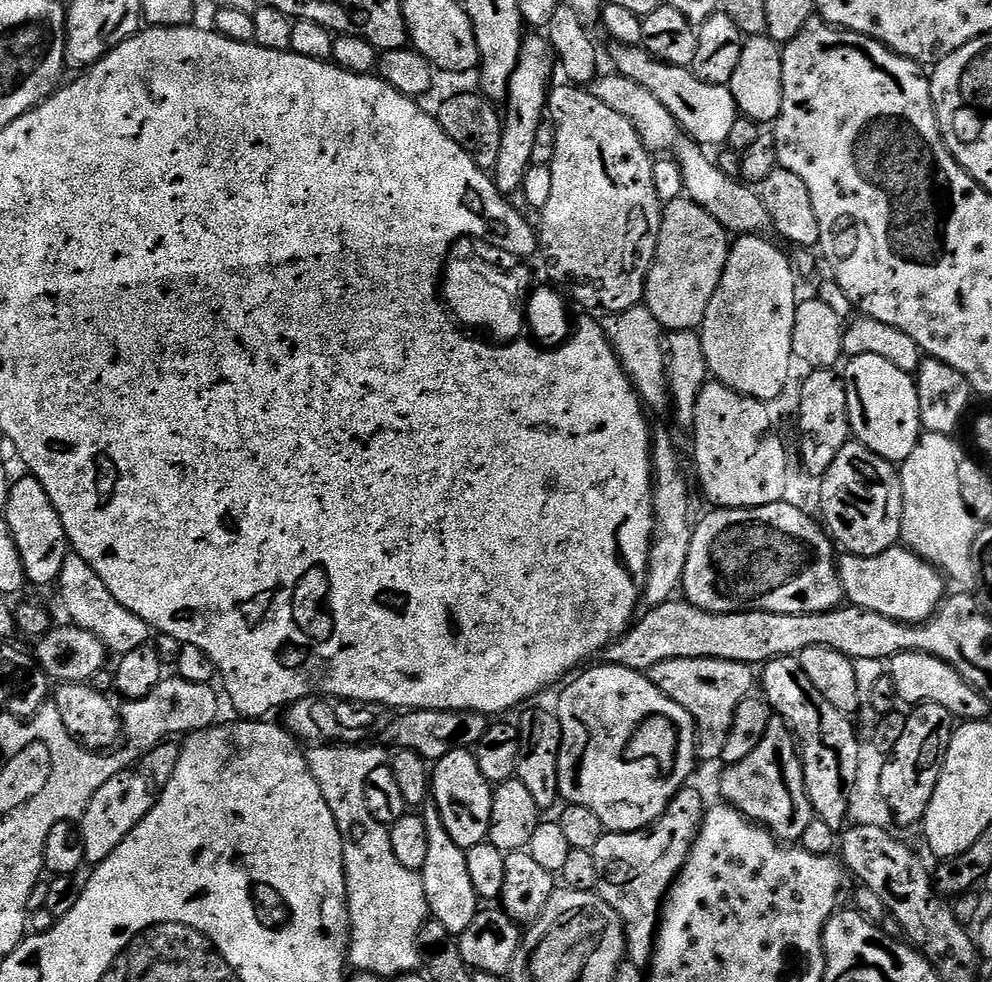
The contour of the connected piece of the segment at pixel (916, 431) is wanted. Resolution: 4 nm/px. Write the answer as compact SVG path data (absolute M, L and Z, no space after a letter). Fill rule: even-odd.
M878 354L854 356L847 363L843 365L842 379L851 435L859 443L874 450L874 454L899 465L910 458L910 454L914 454L914 446L922 435L915 379L909 373L898 370L894 362L886 362L886 358Z

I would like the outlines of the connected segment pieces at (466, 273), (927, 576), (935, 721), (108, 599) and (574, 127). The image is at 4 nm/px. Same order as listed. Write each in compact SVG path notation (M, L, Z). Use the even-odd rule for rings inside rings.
M465 238L456 241L448 252L442 273L443 303L461 325L469 324L464 325L469 329L481 328L492 335L489 337L493 341L511 342L521 339L526 328L526 293L530 288L528 272L524 268L503 268L487 260L476 249L476 244L475 239Z
M903 546L888 548L877 556L844 554L839 557L838 567L840 584L849 605L900 620L903 624L923 624L936 615L946 596L945 577Z
M937 703L919 704L907 717L906 728L887 755L880 779L880 793L892 812L893 823L896 826L919 825L923 821L938 778L944 769L946 750L949 749L956 729L955 717Z
M69 554L66 562L62 562L59 588L60 600L64 603L69 618L72 619L69 621L75 627L94 634L94 638L102 641L109 653L116 652L117 657L122 657L130 654L130 650L138 650L149 643L148 623L138 614L126 610L126 606L122 606L122 602L118 602L114 594L110 594L106 582L102 582L102 578L94 574L94 570L81 556Z
M568 82L562 84L561 88L553 87L548 94L546 112L550 117L550 123L556 127L556 141L554 142L554 158L550 165L552 170L550 199L547 200L546 206L539 209L538 212L538 216L540 216L540 224L538 220L538 252L541 257L544 255L544 268L548 271L548 276L553 281L548 280L553 285L563 289L572 300L573 298L576 299L584 307L581 309L587 310L592 314L607 314L630 310L634 305L641 303L645 299L648 272L652 269L652 259L656 256L656 243L660 237L662 205L658 198L658 190L654 190L654 170L652 169L654 160L648 149L645 148L638 138L632 123L626 118L622 118L622 114L614 114L614 110L610 110L610 106L606 106L598 98L594 98L591 91L585 90L580 86L573 86Z

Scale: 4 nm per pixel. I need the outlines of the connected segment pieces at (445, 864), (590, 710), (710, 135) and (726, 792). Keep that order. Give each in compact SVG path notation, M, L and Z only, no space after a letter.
M431 794L423 802L422 815L429 835L429 851L426 853L426 864L421 872L421 880L429 913L433 919L445 926L448 933L458 938L480 911L480 899L467 869L467 851L460 848L450 838L450 834L446 833L445 824L437 808L437 800Z
M597 664L597 668L581 671L572 678L577 680L569 679L563 685L560 701L554 705L562 726L562 746L558 754L560 799L594 810L609 832L637 832L649 828L659 816L663 816L681 788L691 781L688 779L698 765L696 723L682 706L678 706L678 702L666 698L666 694L650 682L647 674L626 666Z
M613 43L612 64L617 73L630 82L638 82L645 90L650 90L670 114L680 123L687 135L691 136L697 144L709 146L708 144L727 145L730 138L730 130L738 118L738 109L734 102L734 94L723 84L711 84L702 82L692 71L679 68L673 64L662 62L649 54L643 46L635 44Z
M773 715L770 726L766 726L762 742L758 742L756 749L747 758L742 758L742 762L725 767L723 770L725 772L720 776L723 803L737 808L752 823L767 828L781 842L799 842L802 834L806 834L806 826L810 826L814 813L810 798L806 794L804 764L800 760L798 741L781 716Z

